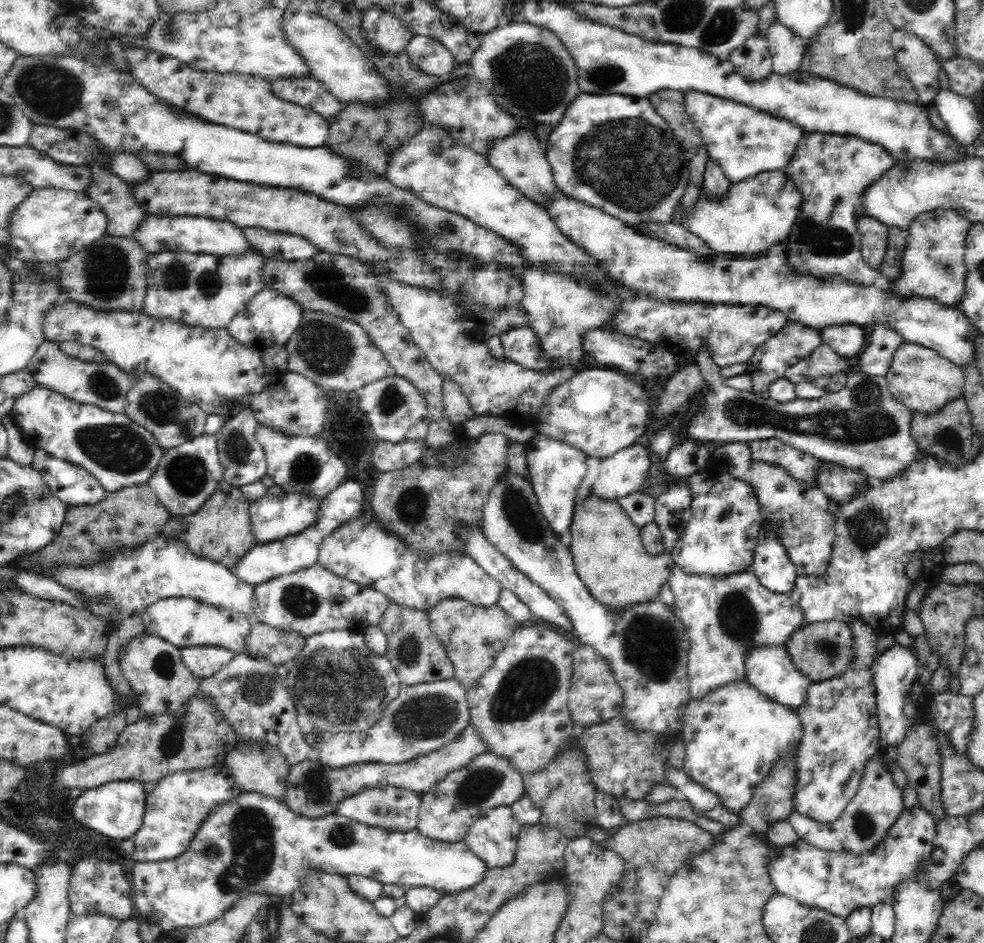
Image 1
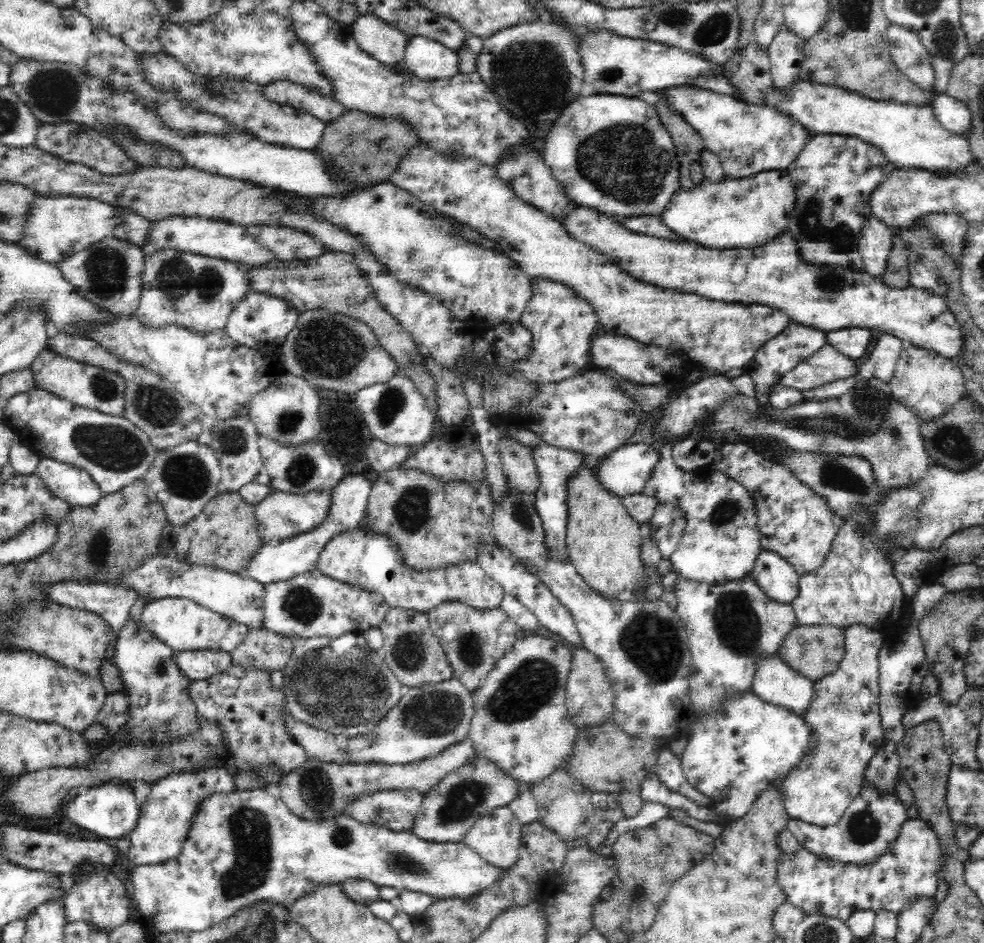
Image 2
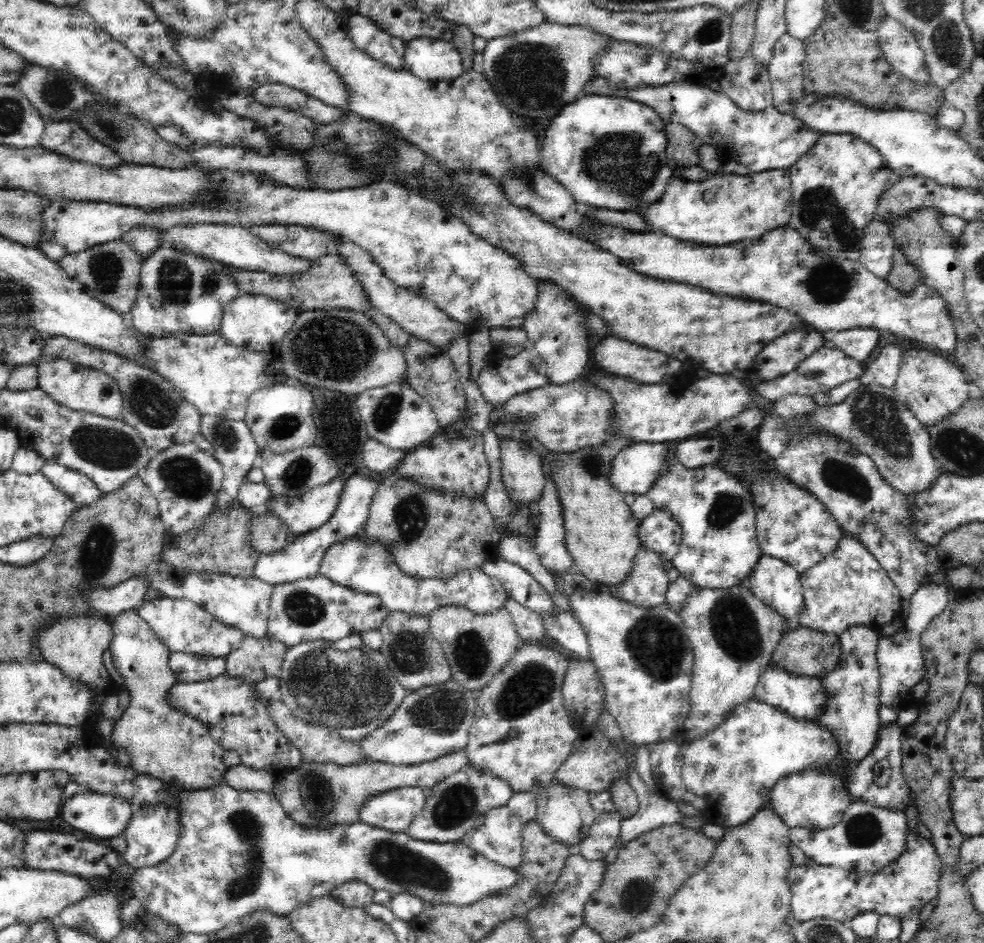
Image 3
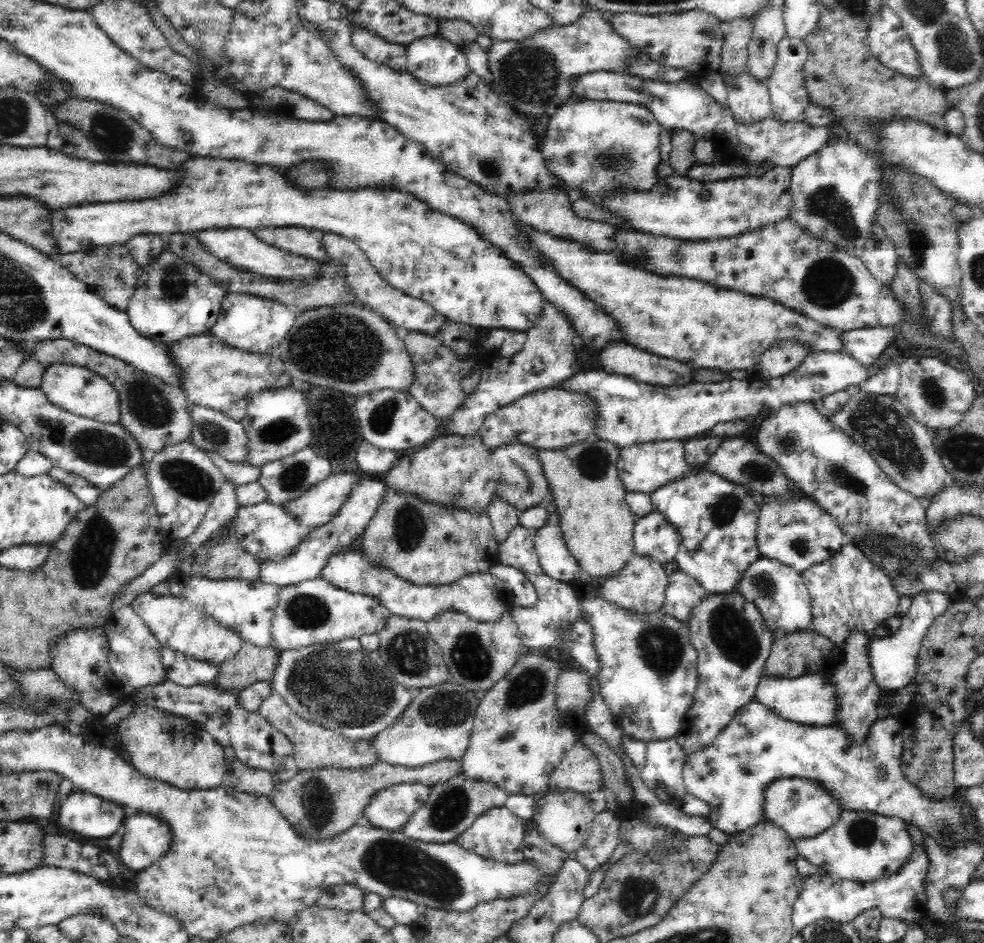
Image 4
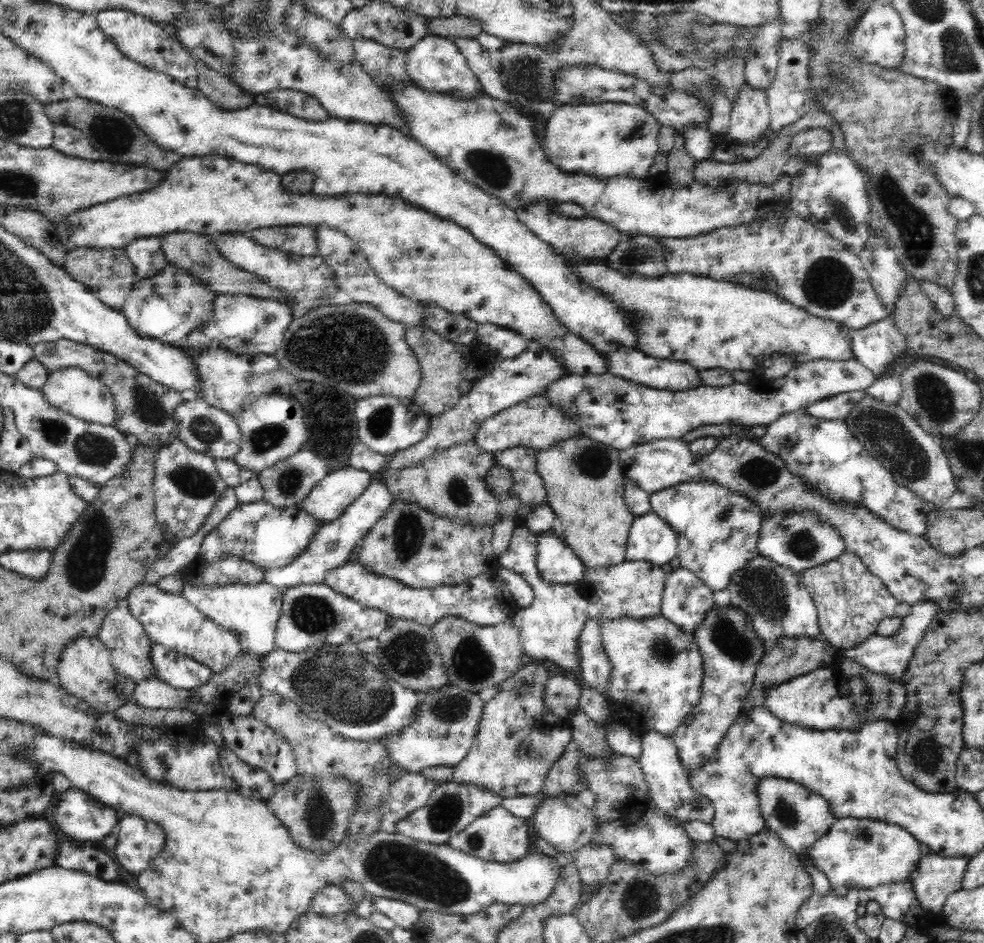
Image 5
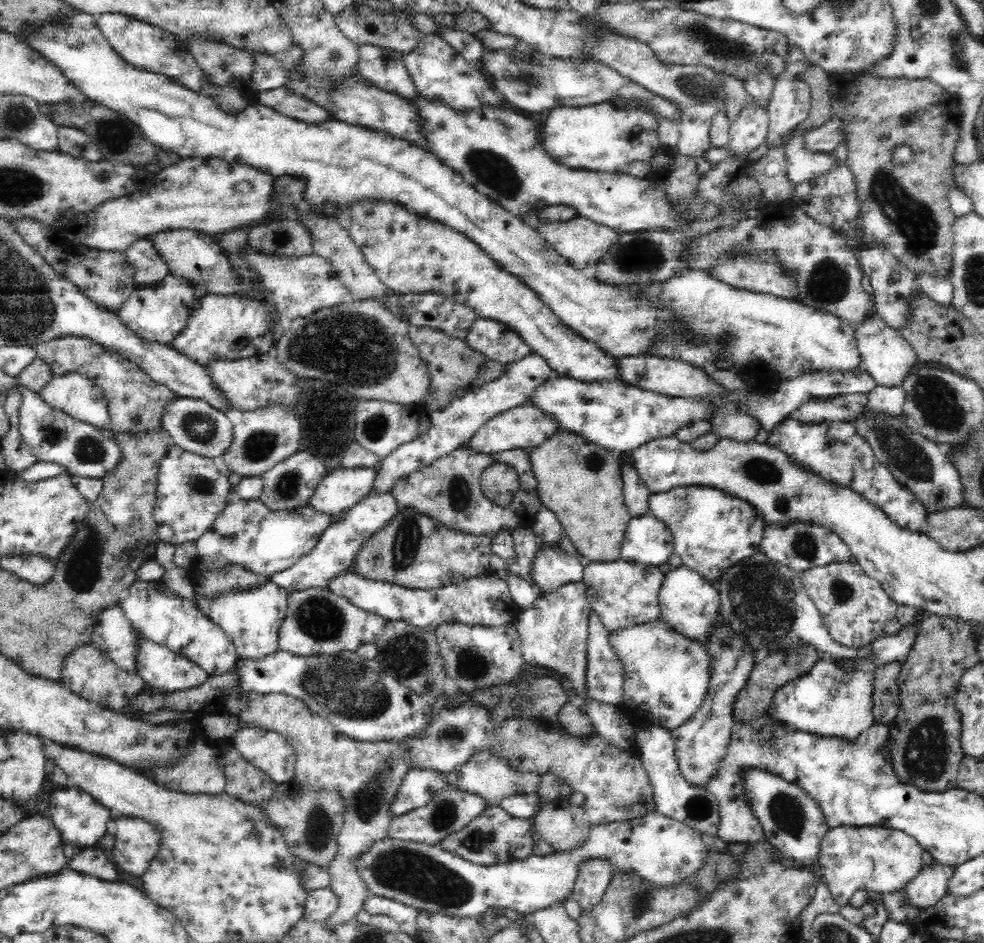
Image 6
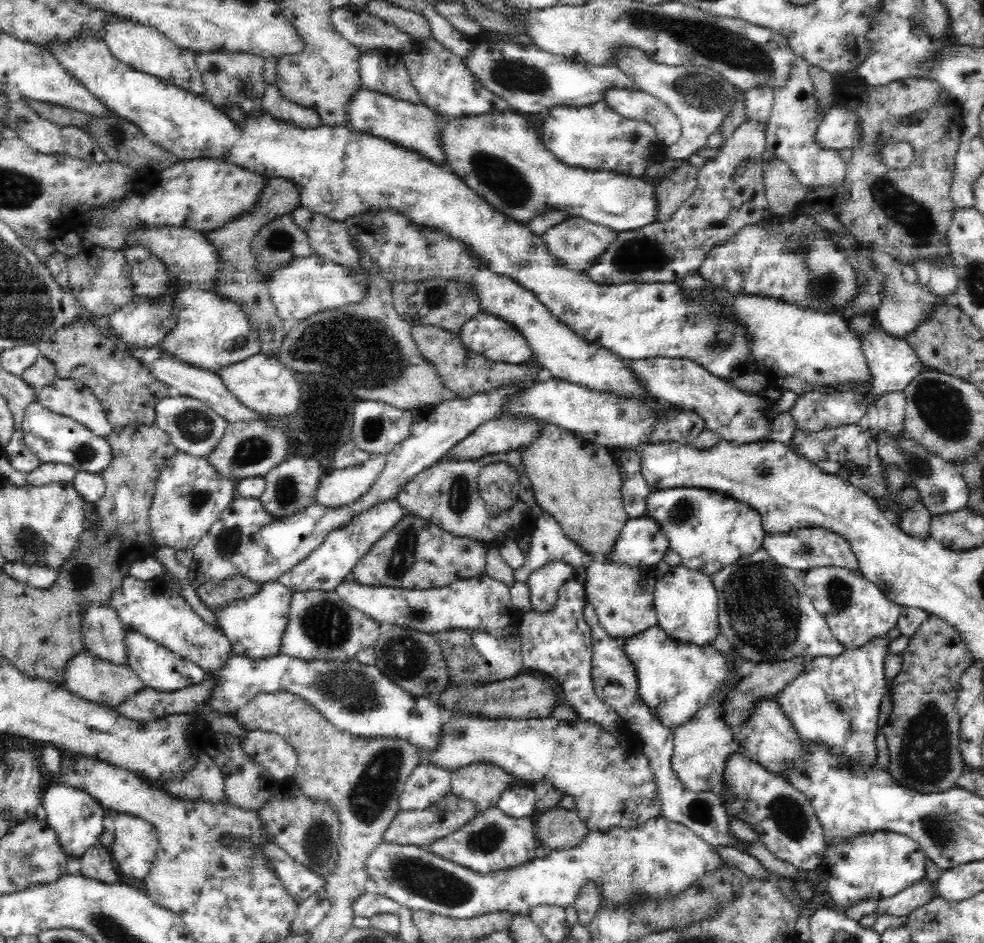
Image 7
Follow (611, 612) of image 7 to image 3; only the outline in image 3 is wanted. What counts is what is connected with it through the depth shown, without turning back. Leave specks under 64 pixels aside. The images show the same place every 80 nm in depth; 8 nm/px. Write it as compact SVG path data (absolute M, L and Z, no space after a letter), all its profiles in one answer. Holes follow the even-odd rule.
M640 547L633 559L632 569L624 582L616 582L606 590L616 599L638 607L650 608L665 602L669 576L658 554Z

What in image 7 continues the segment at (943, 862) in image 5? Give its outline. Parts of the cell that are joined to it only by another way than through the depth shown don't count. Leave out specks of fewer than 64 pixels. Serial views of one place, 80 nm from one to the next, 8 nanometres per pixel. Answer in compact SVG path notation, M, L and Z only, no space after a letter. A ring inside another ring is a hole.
M920 879L902 892L890 898L879 900L875 911L862 916L859 923L864 927L871 927L882 915L890 915L896 918L907 917L913 910L924 906L934 897L936 897L936 885L928 884L925 879Z

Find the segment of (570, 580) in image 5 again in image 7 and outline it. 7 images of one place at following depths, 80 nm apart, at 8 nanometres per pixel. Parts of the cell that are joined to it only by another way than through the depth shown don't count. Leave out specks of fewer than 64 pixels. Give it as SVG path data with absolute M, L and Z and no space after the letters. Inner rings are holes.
M554 562L532 572L526 582L531 610L538 615L551 611L555 607L560 586L568 579L575 579L575 571L564 562Z

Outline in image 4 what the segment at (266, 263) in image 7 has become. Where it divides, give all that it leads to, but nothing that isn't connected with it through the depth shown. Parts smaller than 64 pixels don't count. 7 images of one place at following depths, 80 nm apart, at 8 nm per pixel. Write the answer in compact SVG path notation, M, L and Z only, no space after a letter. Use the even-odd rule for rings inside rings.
M268 227L256 229L253 233L262 242L298 256L320 261L326 259L322 231L302 227Z

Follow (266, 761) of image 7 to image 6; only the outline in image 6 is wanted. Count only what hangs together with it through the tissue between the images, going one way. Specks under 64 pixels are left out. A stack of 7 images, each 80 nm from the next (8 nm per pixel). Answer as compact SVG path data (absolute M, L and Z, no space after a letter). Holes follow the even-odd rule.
M241 723L238 732L231 737L235 749L254 766L263 770L276 784L288 783L293 780L297 754L293 746L276 731L266 730L260 726L248 726Z

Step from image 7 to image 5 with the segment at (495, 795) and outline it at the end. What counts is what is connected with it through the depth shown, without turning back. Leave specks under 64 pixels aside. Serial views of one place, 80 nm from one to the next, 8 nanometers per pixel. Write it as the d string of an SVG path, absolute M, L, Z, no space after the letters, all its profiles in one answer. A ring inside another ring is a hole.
M525 661L524 665L513 677L502 683L500 692L485 703L479 722L479 729L466 757L453 768L450 782L461 785L474 785L478 789L486 791L498 797L514 798L516 796L530 796L540 793L544 784L545 775L549 772L554 762L569 748L573 747L572 733L567 727L565 718L550 715L544 711L544 684L548 680L550 672L542 663ZM520 742L527 743L525 753L520 753Z

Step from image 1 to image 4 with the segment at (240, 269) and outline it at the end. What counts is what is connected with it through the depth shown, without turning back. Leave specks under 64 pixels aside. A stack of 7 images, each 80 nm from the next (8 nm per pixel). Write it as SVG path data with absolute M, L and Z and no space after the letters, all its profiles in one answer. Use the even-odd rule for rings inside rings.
M164 250L152 264L139 273L135 294L126 306L130 324L140 336L152 342L170 344L183 338L204 335L216 324L220 305L228 292L212 277L199 273L190 263Z

